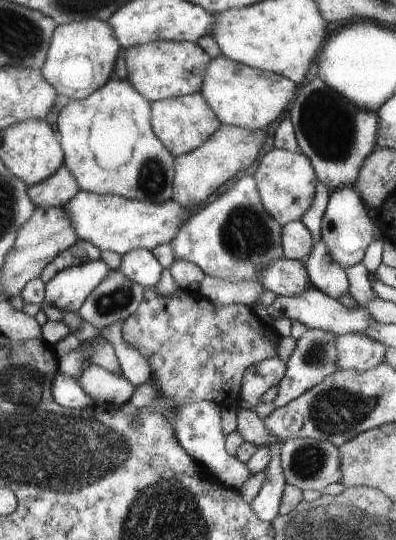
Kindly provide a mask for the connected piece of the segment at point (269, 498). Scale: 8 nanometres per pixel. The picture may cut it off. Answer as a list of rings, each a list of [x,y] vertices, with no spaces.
[[[284,442],[271,444],[271,460],[265,470],[265,482],[255,500],[250,502],[256,511],[257,518],[270,522],[279,515],[279,507],[286,482],[285,473],[281,468],[281,446]]]

